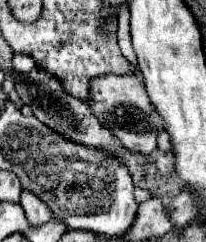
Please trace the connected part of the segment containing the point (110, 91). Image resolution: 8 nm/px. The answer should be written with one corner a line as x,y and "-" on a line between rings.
101,75
93,77
89,83
89,99
85,103
93,109
93,115
101,121
105,129
121,141
129,153
151,155
157,149
157,129
163,129
163,121
157,111
151,107
143,83
133,75

